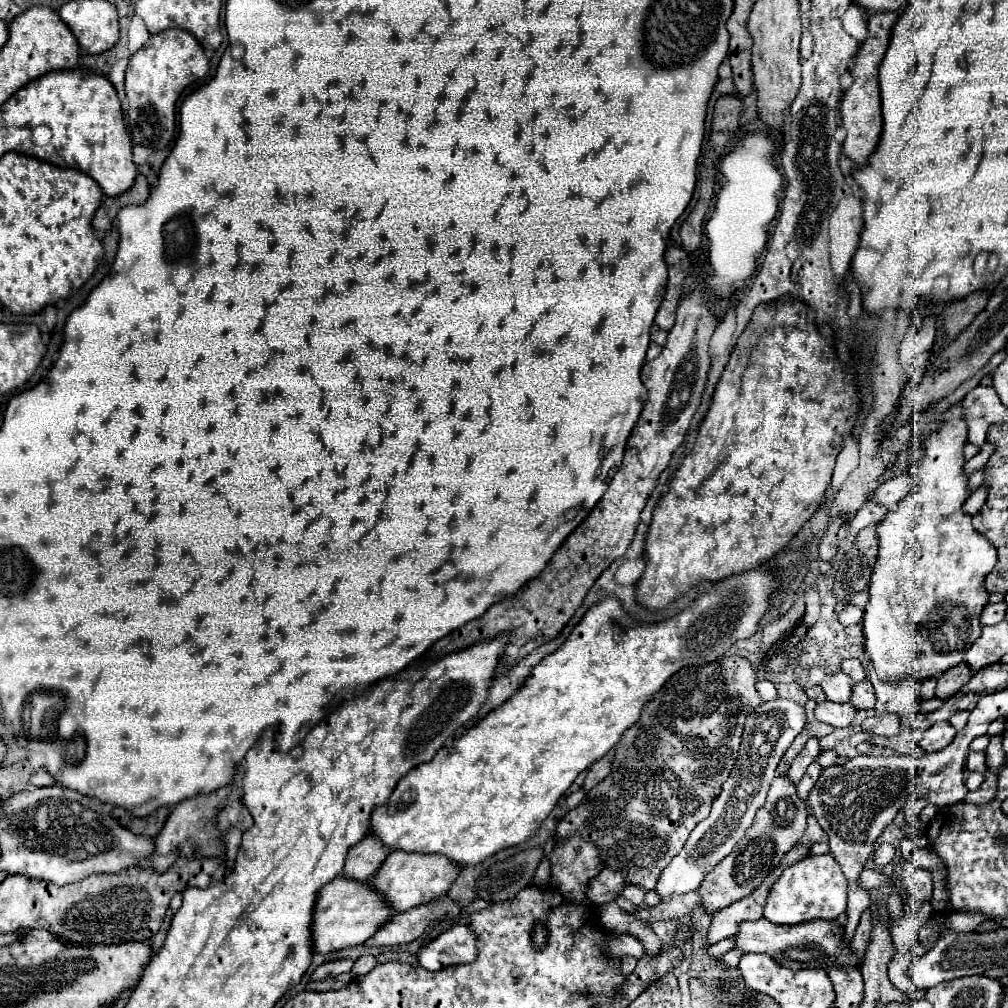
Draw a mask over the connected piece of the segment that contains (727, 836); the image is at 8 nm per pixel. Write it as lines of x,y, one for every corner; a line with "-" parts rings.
789,699
767,701
747,715
743,741
739,747
739,757
733,765
731,775
723,783
719,797
713,801
711,815
705,821
695,825
681,853
675,855
673,861
659,875
659,881
655,887
659,903
665,903
673,899
675,895
685,895
695,891
699,883
703,881
703,877
709,871
713,871
715,865
733,851
737,841
743,839
745,831
751,827
755,819
755,813
765,805
771,781
777,777
775,769
779,765
779,759
783,757
791,741
801,733
805,723
807,719
805,719
803,707

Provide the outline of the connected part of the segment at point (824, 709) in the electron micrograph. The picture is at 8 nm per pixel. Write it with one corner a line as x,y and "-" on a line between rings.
825,701
815,707
815,719
829,723
831,727
849,727
855,717
855,707
851,703

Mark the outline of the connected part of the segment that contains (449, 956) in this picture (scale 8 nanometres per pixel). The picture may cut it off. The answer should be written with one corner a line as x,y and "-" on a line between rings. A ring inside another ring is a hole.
455,923
439,937
435,937
425,949
417,953
419,965
427,971
439,971
451,965
465,965
477,959
477,937
465,923

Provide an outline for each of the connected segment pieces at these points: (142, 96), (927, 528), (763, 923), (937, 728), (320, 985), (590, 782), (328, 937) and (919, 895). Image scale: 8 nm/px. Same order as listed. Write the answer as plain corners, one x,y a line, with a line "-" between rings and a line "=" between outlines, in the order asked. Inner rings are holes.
165,29
151,35
149,41
129,59
127,65
127,125
133,141
151,149
165,149
175,135
175,103
181,91
189,83
205,77
207,71
209,61
203,53
203,47
197,43
197,39
193,39
193,35
189,35
189,31
=
953,405
947,413
939,417
927,417
921,411
913,415
915,421
915,443
925,449
925,459
915,461
909,473
917,479
917,491
909,493
899,501
895,511
889,511
879,523
879,557
873,567
869,583
869,603
863,615
863,635
865,653
869,655
873,669
881,681
905,681
917,677
919,681
937,677
945,669
963,661
969,643
981,635
981,625
977,615
981,607
987,605
989,593
983,587
983,579
989,569
997,563
995,547
981,537
973,525
971,517
963,513
963,503
969,497
967,475
963,473
963,445
967,441
967,425
963,421
961,405
-
943,419
943,425
937,421
-
929,429
929,439
923,439
923,431
=
767,919
743,921
735,933
735,949
741,953
765,953
775,959
781,967
799,969
825,969
831,965
851,965
857,967
859,961
853,957
851,949
841,947
843,929
835,921
809,921
801,925
775,925
=
939,721
939,723
935,723
933,727
929,727
929,729
925,731
925,735
923,735
923,739
921,739
921,747
923,747
927,753
939,751
939,749
947,747
947,745
953,741
955,733
957,733
957,731
953,729
953,725
951,725
949,721
=
341,975
341,977
333,977
333,979
323,979
317,983
307,983
307,991
337,991
343,989
345,985
349,985
351,975
=
609,751
607,755
603,755
601,759
597,759
597,761
589,767
589,773
587,773
585,781
583,781
583,791
589,791
589,789
595,787
599,781
603,781
605,775
609,775
609,767
611,767
613,755
615,755
615,751
=
337,877
325,887
321,887
317,899
315,899
315,909
313,909
313,929
311,929
311,943
315,953
331,953
339,951
345,947
355,947
365,943
385,919
389,919
389,911
381,907
381,899
373,899
369,891
365,891
363,881
353,881
345,877
=
899,861
897,877
901,879
909,896
915,897
917,901
929,901
933,891
933,877
927,869
915,867
909,861

